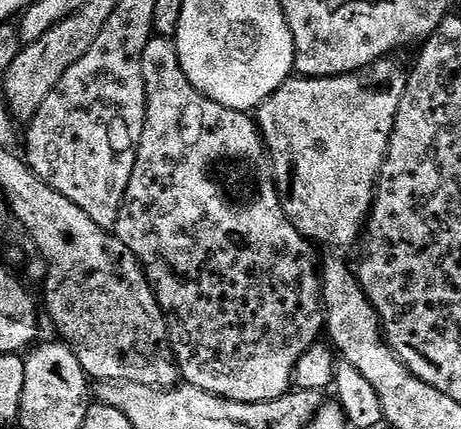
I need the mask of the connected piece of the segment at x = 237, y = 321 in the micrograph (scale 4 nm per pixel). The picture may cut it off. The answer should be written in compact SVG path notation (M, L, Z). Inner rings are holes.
M153 36L149 44L145 44L145 52L141 56L141 72L145 76L147 89L145 128L141 132L133 176L129 180L129 188L125 192L123 207L113 233L121 240L121 244L125 244L125 248L129 248L129 252L135 254L148 282L151 283L155 298L167 318L167 339L171 341L171 353L175 356L175 364L179 368L182 381L225 400L277 400L292 389L297 360L301 360L301 356L305 356L305 352L309 352L309 348L320 341L325 330L321 270L317 262L315 266L312 243L304 238L301 232L297 232L297 228L293 228L293 224L285 216L269 165L269 155L263 145L263 135L259 133L256 119L244 111L225 108L197 92L197 88L189 84L179 63L175 43L170 38Z

